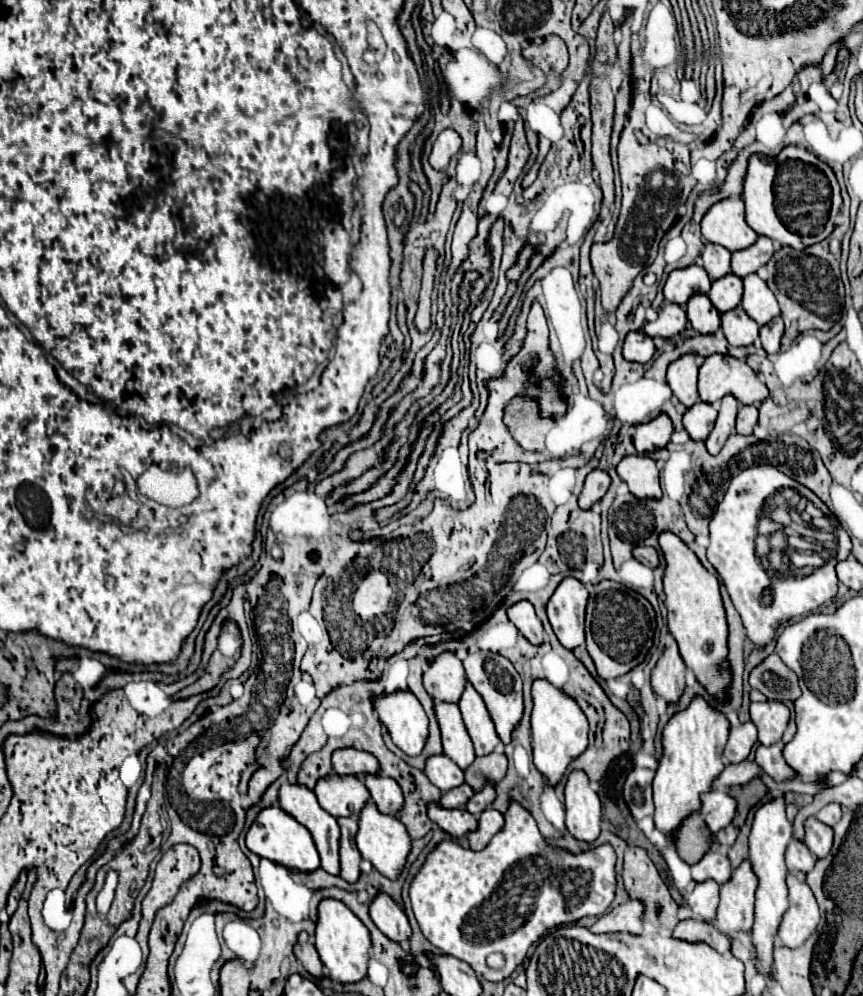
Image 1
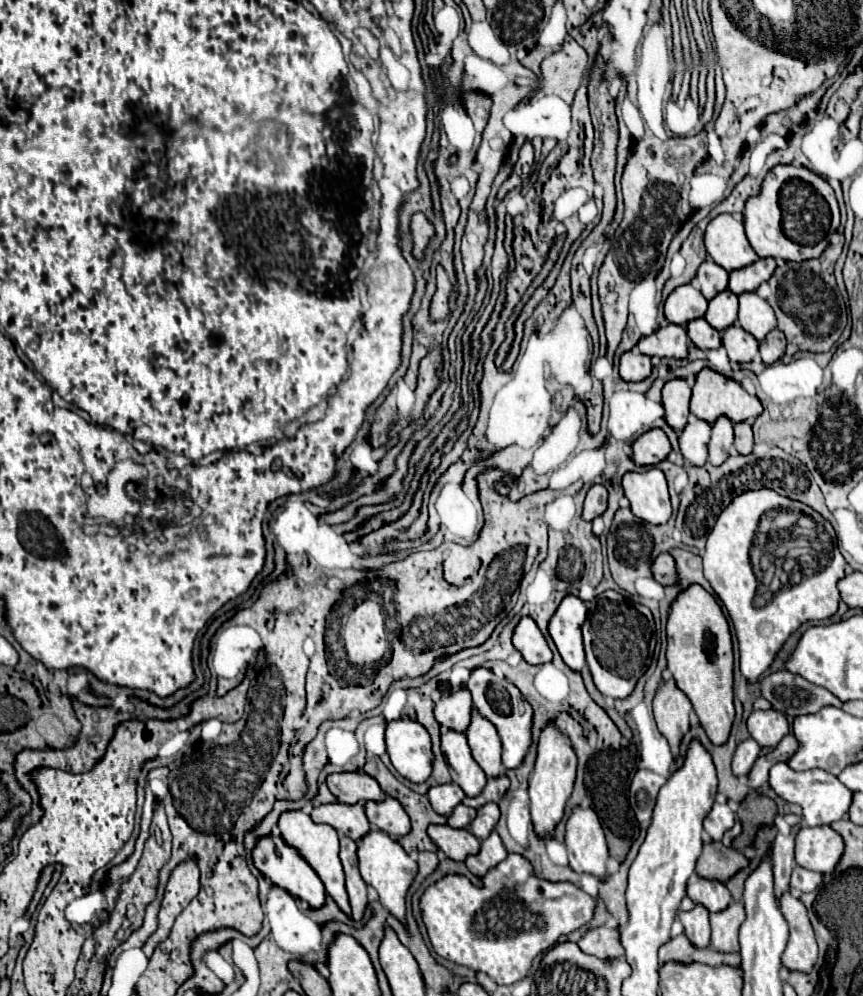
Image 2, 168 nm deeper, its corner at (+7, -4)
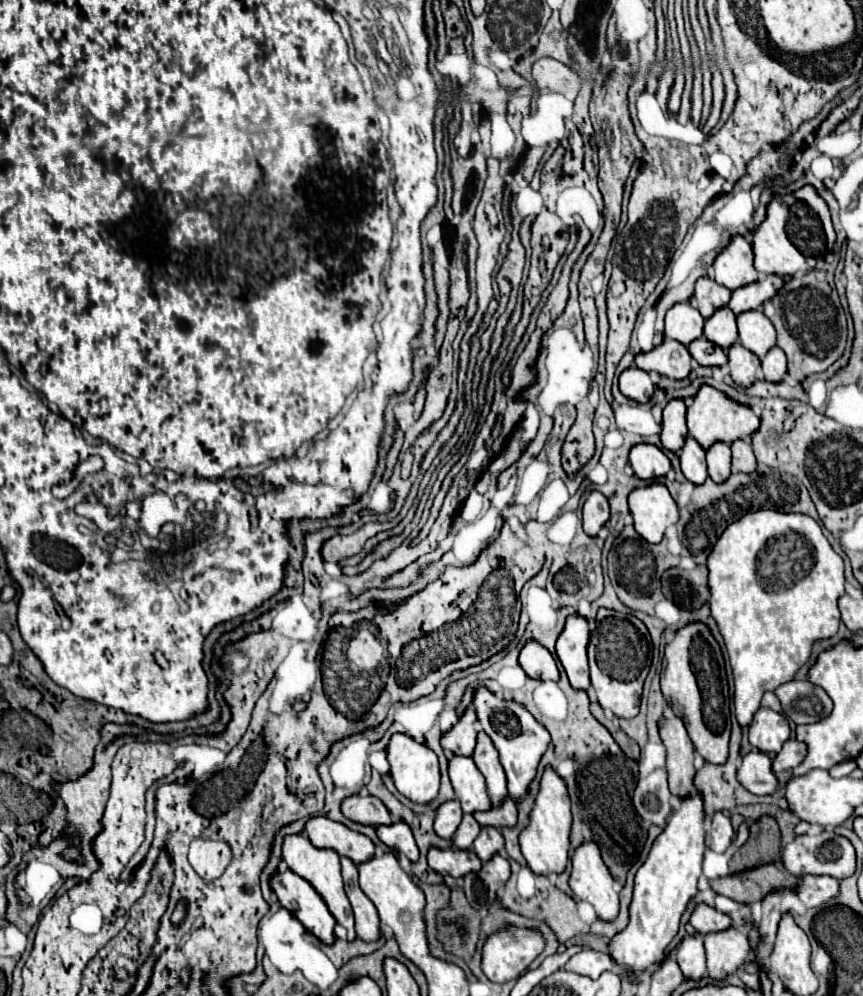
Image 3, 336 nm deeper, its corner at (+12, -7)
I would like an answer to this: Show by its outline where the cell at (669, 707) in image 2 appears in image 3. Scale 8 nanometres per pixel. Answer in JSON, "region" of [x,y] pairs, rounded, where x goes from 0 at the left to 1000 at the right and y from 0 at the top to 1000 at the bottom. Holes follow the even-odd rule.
{"region":[[[786,720],[769,722],[765,726],[765,740],[772,748],[774,760],[772,760],[772,774],[774,774],[774,786],[781,800],[797,800],[806,794],[804,790],[804,748],[797,740],[797,734],[793,726]]]}

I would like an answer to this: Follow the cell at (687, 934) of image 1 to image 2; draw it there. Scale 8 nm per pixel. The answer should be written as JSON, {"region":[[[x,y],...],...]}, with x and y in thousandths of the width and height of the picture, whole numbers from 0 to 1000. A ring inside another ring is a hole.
{"region":[[[794,938],[778,942],[764,954],[764,966],[784,964],[784,966],[824,966],[824,970],[845,968],[856,972],[856,958],[833,958],[833,954],[824,954],[824,950],[808,952]]]}

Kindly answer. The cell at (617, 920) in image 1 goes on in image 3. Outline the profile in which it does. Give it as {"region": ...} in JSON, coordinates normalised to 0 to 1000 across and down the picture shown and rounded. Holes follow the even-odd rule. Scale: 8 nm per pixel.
{"region":[[[677,953],[677,955],[667,957],[665,961],[660,961],[660,965],[654,969],[654,973],[684,981],[684,983],[693,983],[700,975],[711,975],[711,965],[702,957]]]}

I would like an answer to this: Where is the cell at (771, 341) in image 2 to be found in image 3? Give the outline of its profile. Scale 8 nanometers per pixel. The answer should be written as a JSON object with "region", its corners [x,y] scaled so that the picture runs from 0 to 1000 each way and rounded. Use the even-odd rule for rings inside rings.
{"region":[[[904,348],[892,350],[892,354],[883,360],[883,374],[885,381],[892,385],[904,385],[911,377],[911,356]]]}

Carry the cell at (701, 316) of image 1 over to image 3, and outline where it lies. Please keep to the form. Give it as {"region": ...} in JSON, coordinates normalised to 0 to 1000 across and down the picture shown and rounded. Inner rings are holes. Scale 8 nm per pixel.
{"region":[[[818,338],[802,342],[797,346],[797,352],[806,360],[806,364],[816,366],[816,368],[837,368],[844,364],[841,354],[837,350],[832,350],[832,346],[818,342]]]}

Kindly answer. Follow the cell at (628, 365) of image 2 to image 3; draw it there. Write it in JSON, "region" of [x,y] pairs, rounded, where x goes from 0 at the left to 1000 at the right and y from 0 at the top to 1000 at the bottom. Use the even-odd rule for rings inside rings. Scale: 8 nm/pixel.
{"region":[[[730,368],[718,377],[718,393],[737,405],[751,405],[758,397],[758,385],[749,372]]]}

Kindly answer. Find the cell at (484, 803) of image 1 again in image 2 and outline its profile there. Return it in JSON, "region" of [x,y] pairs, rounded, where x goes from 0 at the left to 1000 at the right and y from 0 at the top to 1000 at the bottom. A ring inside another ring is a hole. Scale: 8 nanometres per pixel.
{"region":[[[564,805],[562,809],[557,809],[557,811],[553,813],[553,819],[550,819],[550,821],[546,823],[546,827],[543,827],[543,835],[546,835],[550,841],[560,843],[560,841],[564,841],[567,835],[574,831],[576,823],[578,823],[578,809],[576,809],[574,805]]]}

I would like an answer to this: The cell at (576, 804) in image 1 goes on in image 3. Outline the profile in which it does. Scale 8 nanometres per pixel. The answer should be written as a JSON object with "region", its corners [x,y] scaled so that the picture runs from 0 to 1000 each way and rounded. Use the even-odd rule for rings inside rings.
{"region":[[[677,846],[667,852],[663,860],[660,893],[670,905],[679,905],[691,913],[693,923],[709,927],[716,921],[716,897],[721,891],[700,868],[691,846]]]}

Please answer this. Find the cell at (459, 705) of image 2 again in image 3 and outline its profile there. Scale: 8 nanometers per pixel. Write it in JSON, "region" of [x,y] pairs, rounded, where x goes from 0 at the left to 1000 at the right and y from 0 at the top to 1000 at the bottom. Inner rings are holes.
{"region":[[[542,710],[538,720],[512,740],[512,750],[521,754],[524,758],[538,758],[547,760],[549,748],[552,748],[552,738],[554,734],[549,732],[552,726],[552,716],[549,710]]]}

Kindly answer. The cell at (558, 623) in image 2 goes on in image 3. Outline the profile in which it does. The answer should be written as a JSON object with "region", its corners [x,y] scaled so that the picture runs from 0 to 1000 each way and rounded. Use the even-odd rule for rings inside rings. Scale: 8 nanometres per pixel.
{"region":[[[660,617],[656,621],[656,630],[644,646],[644,656],[658,676],[660,688],[672,694],[681,694],[684,680],[681,680],[681,660],[679,648],[684,646],[684,632],[681,623],[672,617]]]}

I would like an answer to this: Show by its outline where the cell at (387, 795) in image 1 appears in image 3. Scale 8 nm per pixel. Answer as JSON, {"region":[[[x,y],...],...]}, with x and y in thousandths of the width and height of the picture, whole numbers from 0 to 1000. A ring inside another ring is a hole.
{"region":[[[463,824],[463,826],[457,826],[452,830],[440,828],[440,830],[436,830],[436,836],[438,836],[438,842],[447,850],[457,852],[459,856],[470,858],[477,866],[484,864],[484,850],[482,850],[480,838],[477,838],[477,834],[475,834],[475,830],[470,826]]]}

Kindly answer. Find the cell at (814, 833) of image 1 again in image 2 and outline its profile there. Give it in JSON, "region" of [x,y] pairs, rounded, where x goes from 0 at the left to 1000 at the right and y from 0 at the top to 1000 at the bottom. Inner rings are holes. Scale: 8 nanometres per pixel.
{"region":[[[930,829],[921,843],[921,863],[926,869],[961,878],[977,857],[977,843],[963,829]]]}

